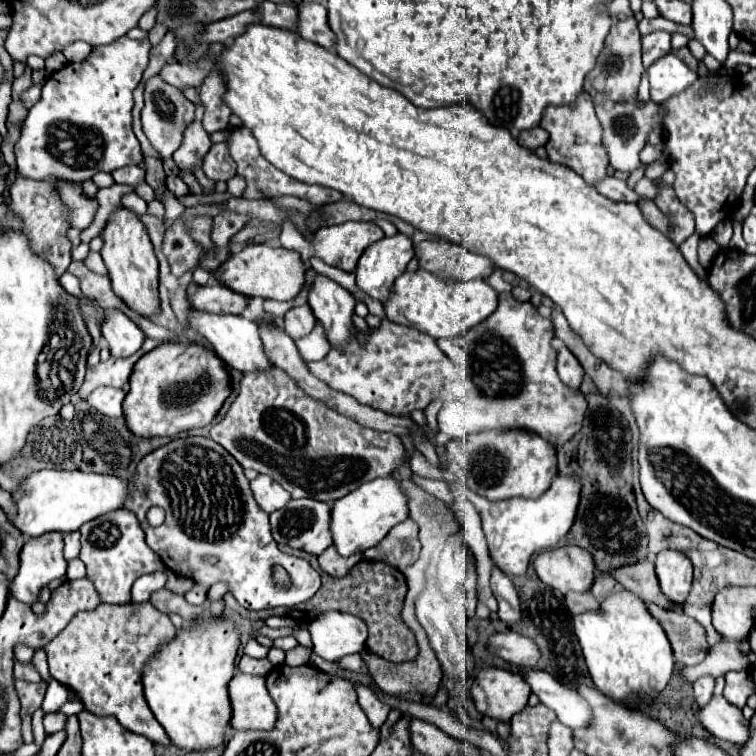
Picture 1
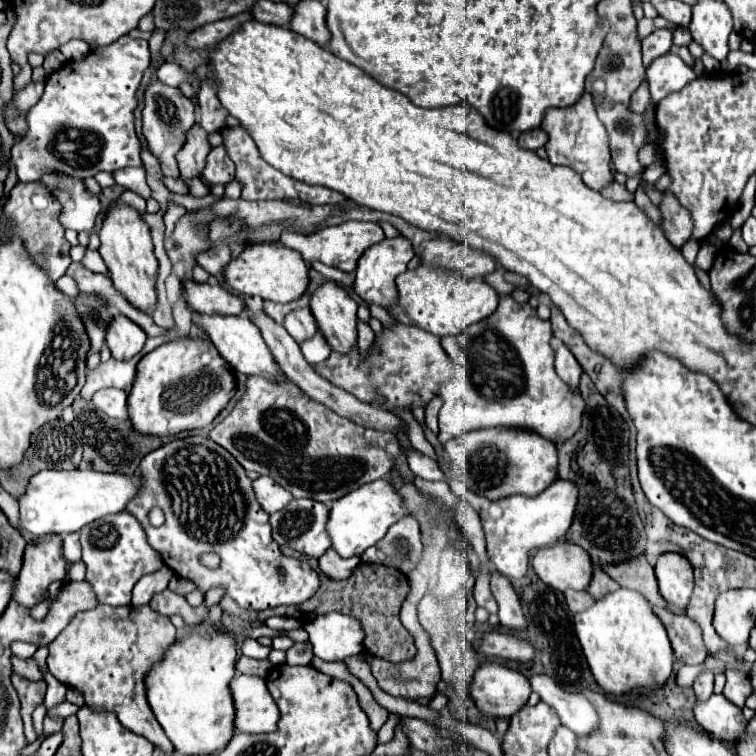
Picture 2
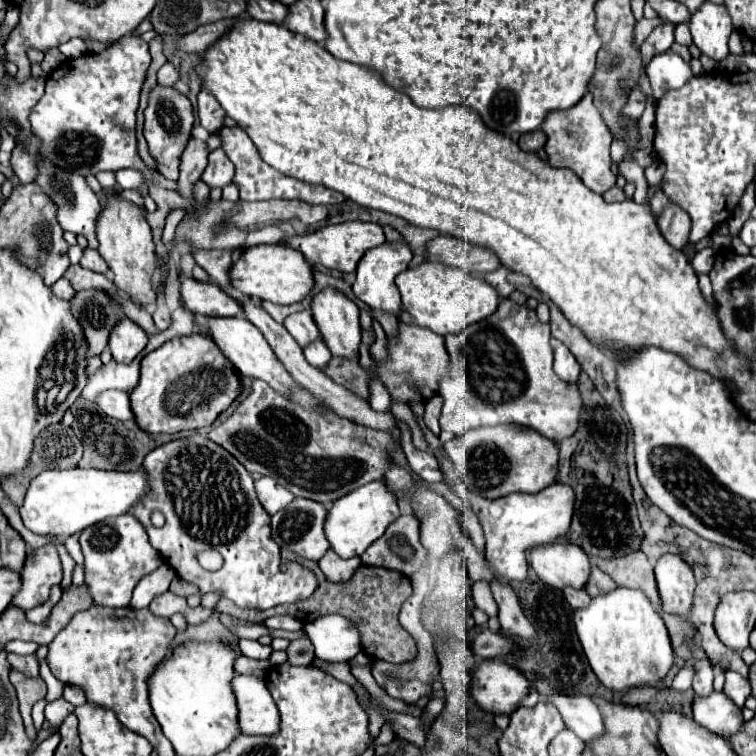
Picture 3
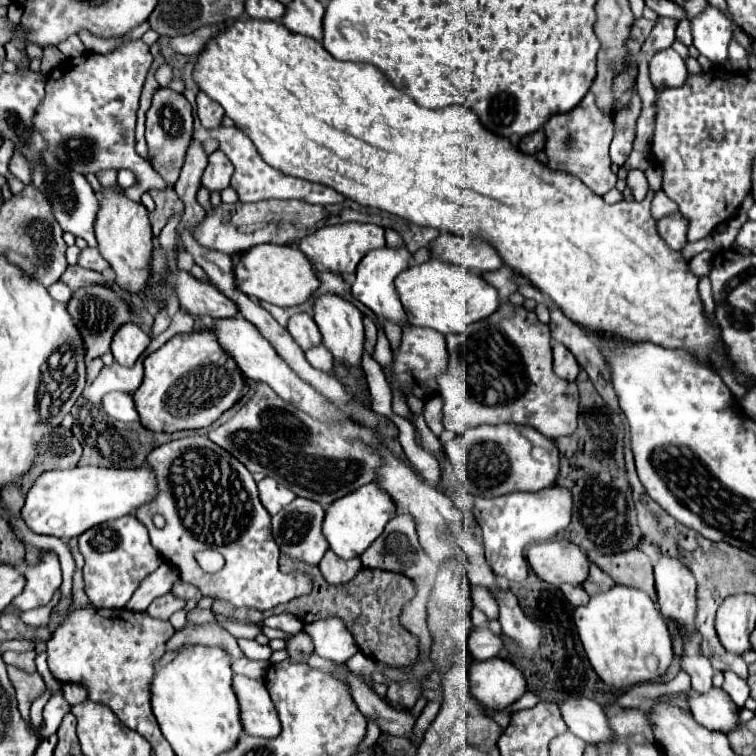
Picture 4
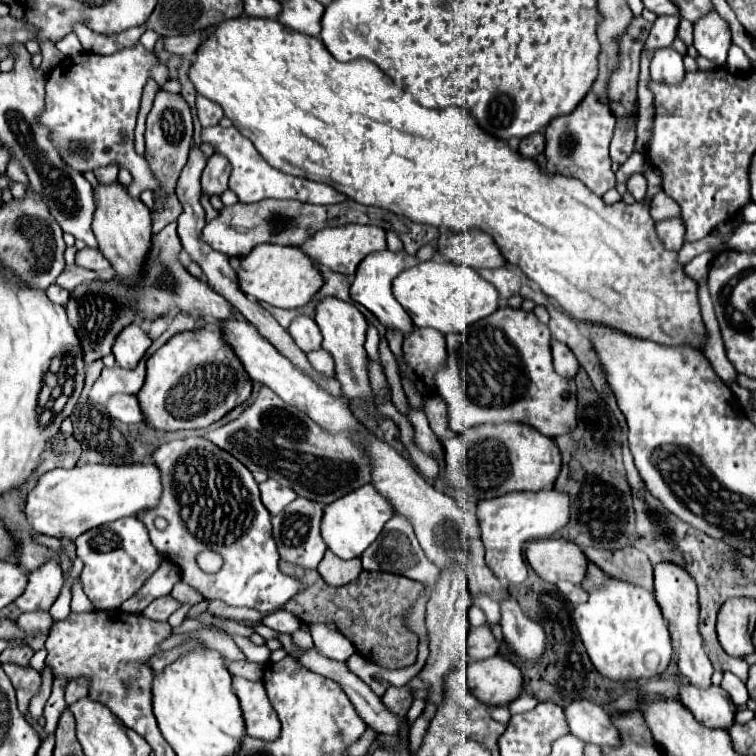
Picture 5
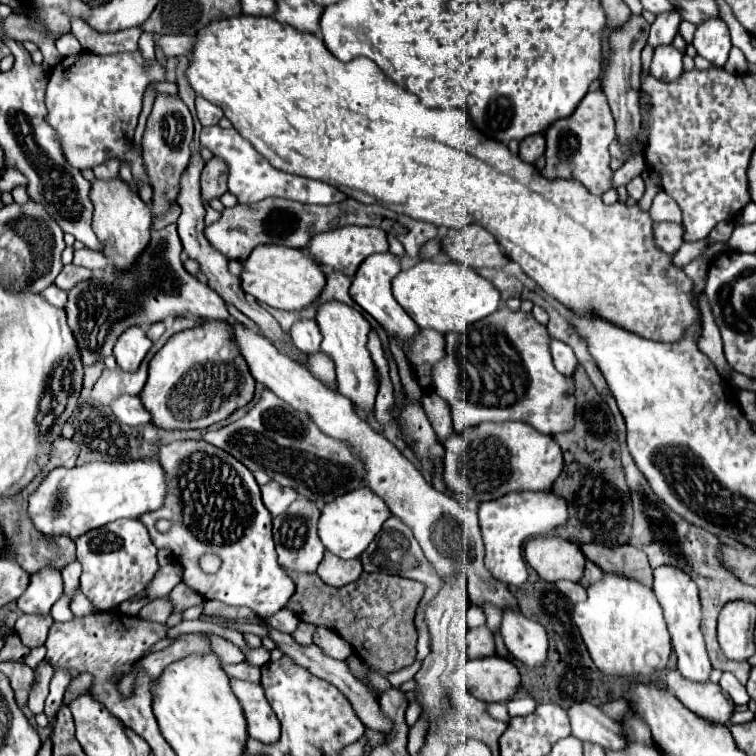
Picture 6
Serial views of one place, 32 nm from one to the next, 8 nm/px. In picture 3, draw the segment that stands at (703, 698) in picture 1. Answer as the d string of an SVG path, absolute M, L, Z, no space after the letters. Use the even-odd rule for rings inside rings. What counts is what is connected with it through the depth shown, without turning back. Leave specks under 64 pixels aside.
M700 660L700 662L688 662L690 666L696 668L696 676L694 676L694 692L696 696L708 696L712 692L712 680L714 680L714 670L708 664L708 660Z

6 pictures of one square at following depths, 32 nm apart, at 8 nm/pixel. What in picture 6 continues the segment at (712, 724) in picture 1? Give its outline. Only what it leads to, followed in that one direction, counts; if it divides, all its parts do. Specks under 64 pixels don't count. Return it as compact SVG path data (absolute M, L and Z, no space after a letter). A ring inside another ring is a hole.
M668 672L666 682L674 690L674 696L696 716L712 724L728 724L734 712L734 704L718 684L696 684L684 678L680 672Z

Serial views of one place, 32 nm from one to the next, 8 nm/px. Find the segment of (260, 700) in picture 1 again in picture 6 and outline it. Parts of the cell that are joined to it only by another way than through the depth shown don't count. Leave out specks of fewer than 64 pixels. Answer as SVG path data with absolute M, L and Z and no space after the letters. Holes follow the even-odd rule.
M232 678L232 692L244 710L248 736L260 742L276 742L280 738L280 722L264 696L262 684Z

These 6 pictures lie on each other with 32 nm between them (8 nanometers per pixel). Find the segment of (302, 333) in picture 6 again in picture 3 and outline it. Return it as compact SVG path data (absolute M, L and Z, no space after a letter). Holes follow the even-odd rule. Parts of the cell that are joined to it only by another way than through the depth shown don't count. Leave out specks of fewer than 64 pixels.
M302 310L302 312L290 314L290 316L284 320L284 328L292 334L292 338L294 338L300 346L302 346L302 344L310 344L310 342L316 340L316 336L320 334L310 310Z

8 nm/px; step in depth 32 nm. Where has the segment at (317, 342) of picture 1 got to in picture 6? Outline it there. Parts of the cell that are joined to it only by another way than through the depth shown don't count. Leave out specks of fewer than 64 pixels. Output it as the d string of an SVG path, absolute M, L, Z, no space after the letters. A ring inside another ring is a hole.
M314 352L314 354L308 354L308 366L310 366L310 372L330 384L330 382L336 382L336 372L334 372L334 364L332 360L324 354L324 352Z

